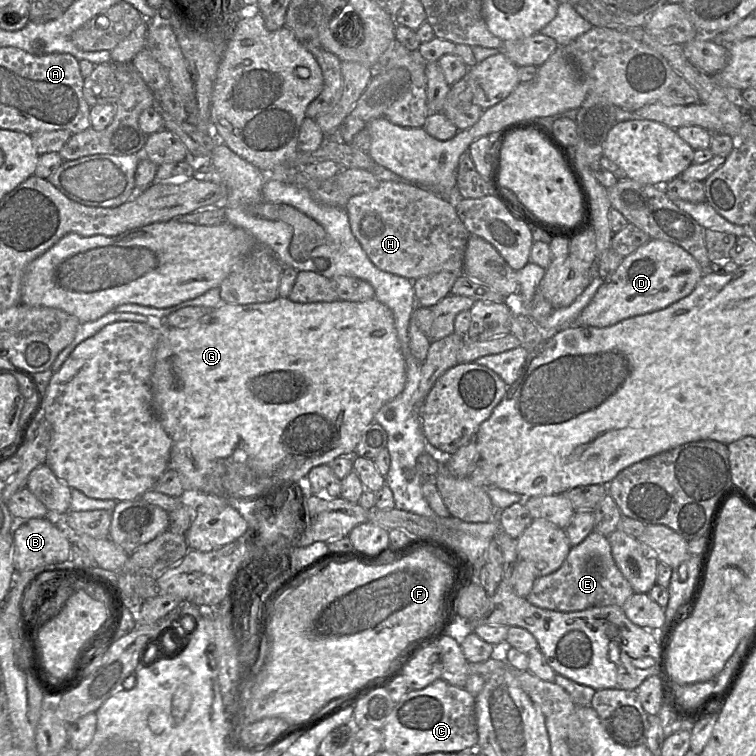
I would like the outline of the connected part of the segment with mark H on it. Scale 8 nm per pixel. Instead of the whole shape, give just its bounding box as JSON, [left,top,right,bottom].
[345,181,470,281]

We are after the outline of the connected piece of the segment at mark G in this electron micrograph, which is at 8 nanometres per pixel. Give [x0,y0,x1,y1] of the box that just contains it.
[151,296,406,499]

